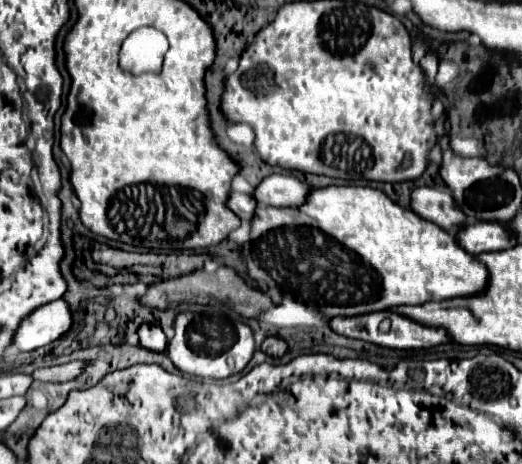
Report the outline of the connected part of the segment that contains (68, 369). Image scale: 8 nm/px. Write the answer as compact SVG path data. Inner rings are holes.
M73 361L67 364L38 369L31 376L33 376L33 381L64 383L69 382L69 380L75 380L85 368L87 368L87 362Z

